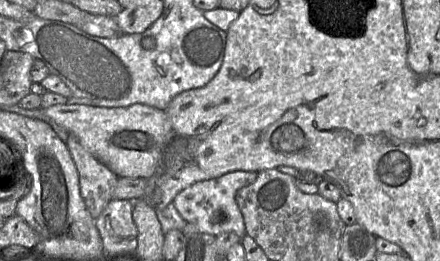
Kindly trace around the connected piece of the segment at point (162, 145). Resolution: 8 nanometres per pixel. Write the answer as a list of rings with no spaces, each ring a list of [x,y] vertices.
[[[67,103],[41,109],[118,177],[148,179],[153,176],[171,140],[172,128],[166,111],[146,104],[108,108]]]

